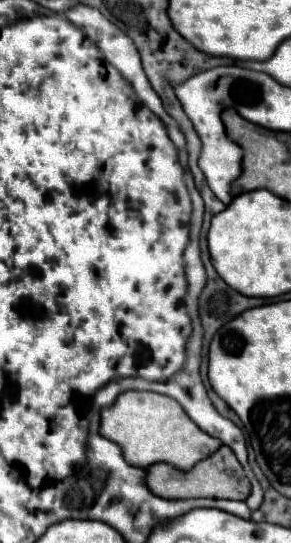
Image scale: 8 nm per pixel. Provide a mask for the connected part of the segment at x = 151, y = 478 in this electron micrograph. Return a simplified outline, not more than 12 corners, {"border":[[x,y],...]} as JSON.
{"border":[[230,447],[180,471],[146,467],[144,485],[164,499],[238,499],[250,481]]}

